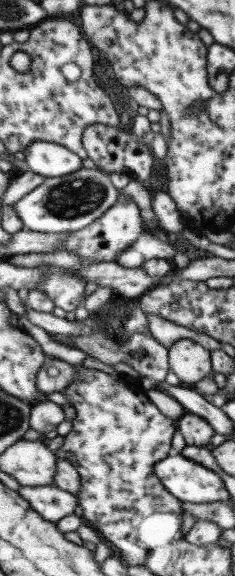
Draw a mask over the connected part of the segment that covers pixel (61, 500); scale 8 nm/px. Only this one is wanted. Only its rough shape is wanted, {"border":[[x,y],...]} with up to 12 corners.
{"border":[[54,483],[18,492],[53,523],[74,514],[75,494]]}

